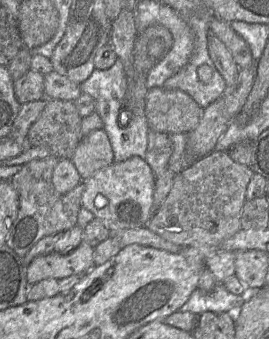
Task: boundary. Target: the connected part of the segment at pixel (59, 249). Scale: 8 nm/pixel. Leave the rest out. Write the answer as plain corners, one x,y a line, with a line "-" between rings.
76,225
66,231
41,238
23,257
25,272
31,261
40,255
50,253
66,254
82,243
83,228

